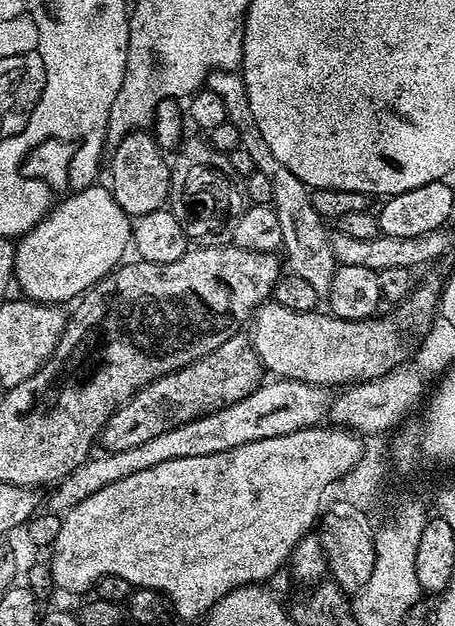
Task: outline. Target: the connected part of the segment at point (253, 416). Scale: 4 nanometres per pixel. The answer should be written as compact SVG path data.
M296 380L269 381L258 386L243 400L225 406L214 414L207 414L162 432L159 436L147 440L147 444L139 444L135 448L127 448L114 454L105 452L100 455L102 458L86 458L83 464L79 464L79 468L75 468L52 487L53 495L47 498L48 509L53 512L69 510L87 500L87 496L95 496L99 488L107 488L107 484L115 484L115 480L123 480L135 472L155 468L155 464L163 464L167 460L183 460L191 456L211 456L215 452L227 452L231 448L239 448L255 440L313 428L320 423L317 422L320 418L324 419L328 415L331 398L330 395L325 395L328 394L326 387L312 386Z

